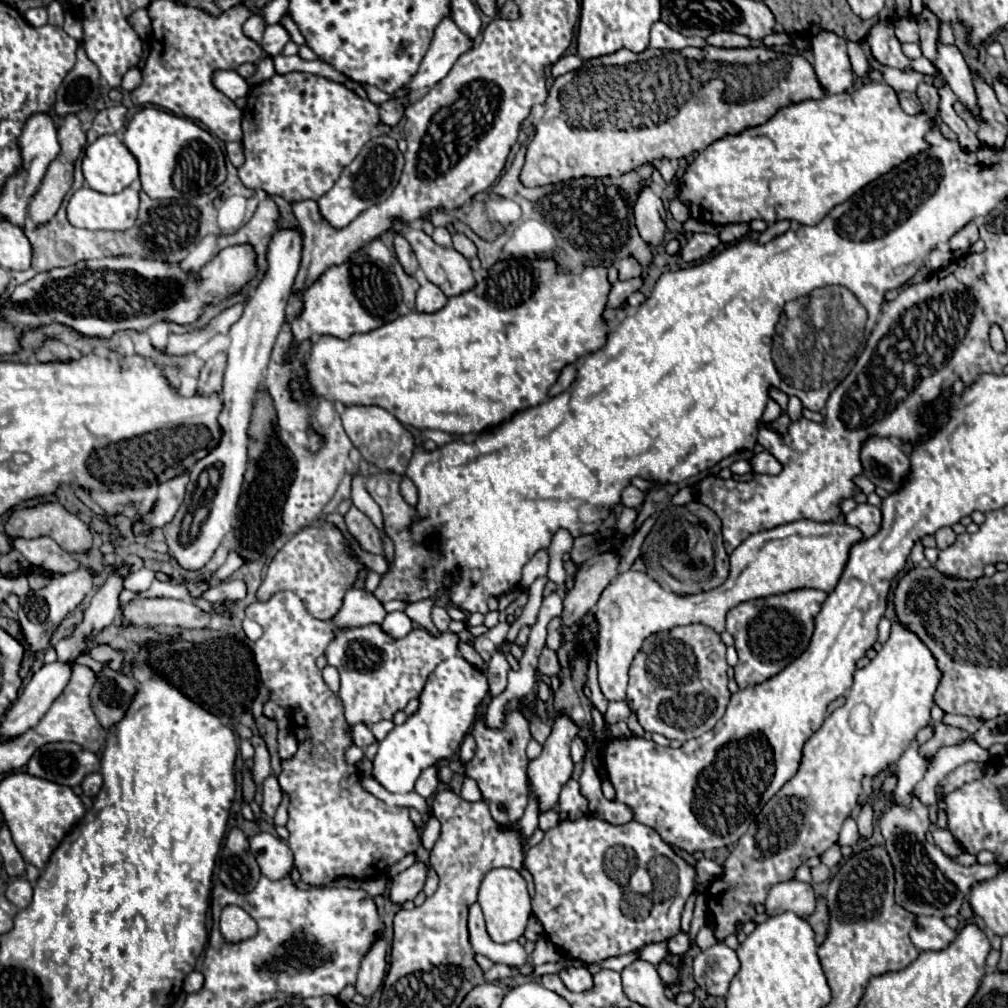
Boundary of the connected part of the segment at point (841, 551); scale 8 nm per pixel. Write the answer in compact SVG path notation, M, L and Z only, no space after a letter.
M797 520L765 532L751 534L731 554L731 572L721 588L693 596L675 594L669 586L661 586L645 572L621 572L601 592L593 616L599 626L599 652L595 654L599 666L599 684L607 700L627 698L627 672L631 660L639 652L643 640L655 632L671 630L685 624L707 624L715 632L725 631L725 614L729 608L745 600L789 592L793 588L817 588L831 592L849 560L853 544L865 536L859 528L847 522L815 522Z

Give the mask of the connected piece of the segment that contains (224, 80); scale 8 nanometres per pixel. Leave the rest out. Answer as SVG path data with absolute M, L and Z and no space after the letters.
M229 70L229 72L215 72L215 76L213 76L213 82L217 84L217 88L221 90L221 92L225 92L225 96L229 96L231 100L235 100L235 98L239 98L239 96L247 96L247 92L249 92L249 84L237 74L237 72L233 72L233 70Z

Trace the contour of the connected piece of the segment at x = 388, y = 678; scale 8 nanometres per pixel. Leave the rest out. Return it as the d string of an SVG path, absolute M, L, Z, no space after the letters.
M379 624L365 628L337 630L337 636L329 644L325 656L327 662L339 668L341 688L339 698L345 706L345 718L353 726L363 722L367 726L379 720L391 720L397 710L421 694L429 672L449 656L457 654L457 634L445 632L439 638L429 634L425 628L411 630L405 638L393 640L381 632Z

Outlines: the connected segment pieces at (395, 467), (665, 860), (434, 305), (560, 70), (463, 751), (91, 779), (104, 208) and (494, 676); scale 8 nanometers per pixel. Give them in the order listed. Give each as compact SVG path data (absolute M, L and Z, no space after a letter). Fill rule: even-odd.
M349 406L341 410L341 420L343 420L343 428L347 436L351 438L353 446L361 452L361 456L369 464L377 466L379 470L391 470L397 474L405 472L411 460L415 442L413 442L411 432L391 412L379 406Z
M591 814L579 820L559 822L555 828L547 830L543 842L529 848L523 866L533 876L533 912L543 924L547 938L565 954L585 962L601 962L611 956L639 952L647 944L663 942L675 936L679 932L683 906L691 896L695 882L695 868L689 866L681 856L677 856L653 828L635 820L621 826L613 826ZM637 856L651 856L647 870L653 880L653 890L649 894L637 894L631 890L623 894L621 886L629 882L627 878L637 868Z
M421 270L417 272L415 278L421 284L421 288L417 292L417 310L419 312L437 312L437 310L441 310L447 304L447 296L433 282L429 282L423 276Z
M569 54L569 56L563 56L563 58L559 58L559 60L553 64L551 72L553 72L553 76L561 76L561 74L565 74L565 72L577 70L581 64L583 64L581 56L577 56L577 54Z
M469 734L469 736L465 736L465 740L463 740L461 748L459 748L459 758L463 762L469 762L473 758L473 754L475 754L475 738Z
M99 772L85 776L85 780L83 780L83 784L81 784L83 794L85 794L85 796L89 796L89 798L95 798L95 796L99 794L101 786L103 786L103 778L101 778L101 774L99 774Z
M83 186L67 204L67 220L87 230L127 230L135 224L137 208L139 192L133 188L119 194L101 194Z
M497 650L493 654L493 658L489 660L487 670L485 670L485 676L489 680L489 694L493 698L499 696L505 690L505 686L507 686L507 672L509 672L507 656L501 650Z

